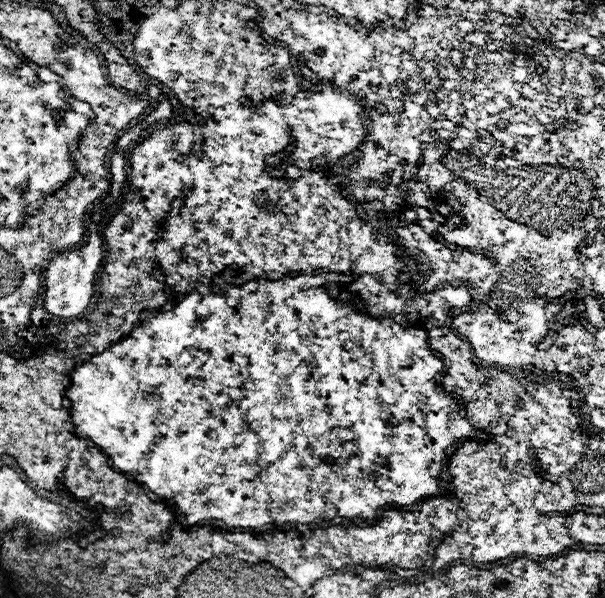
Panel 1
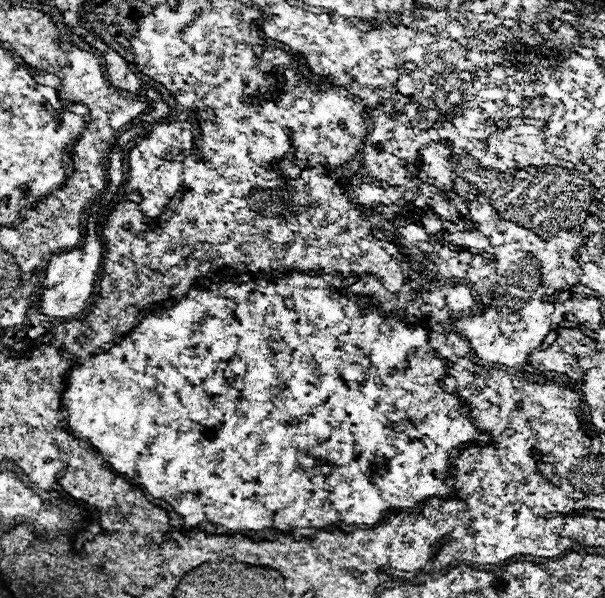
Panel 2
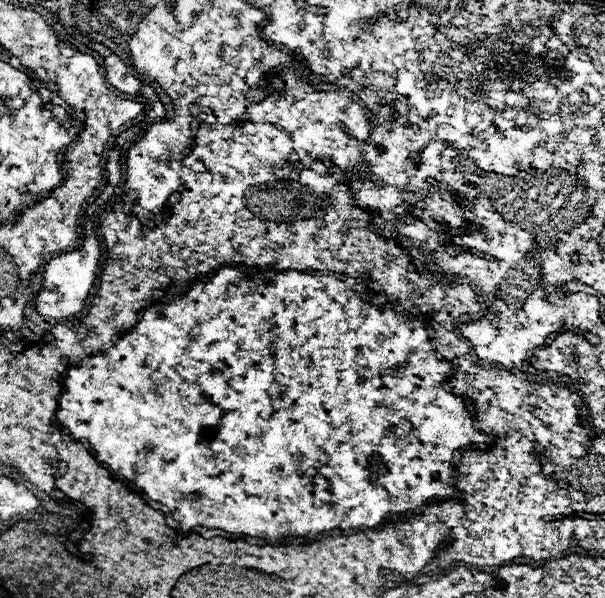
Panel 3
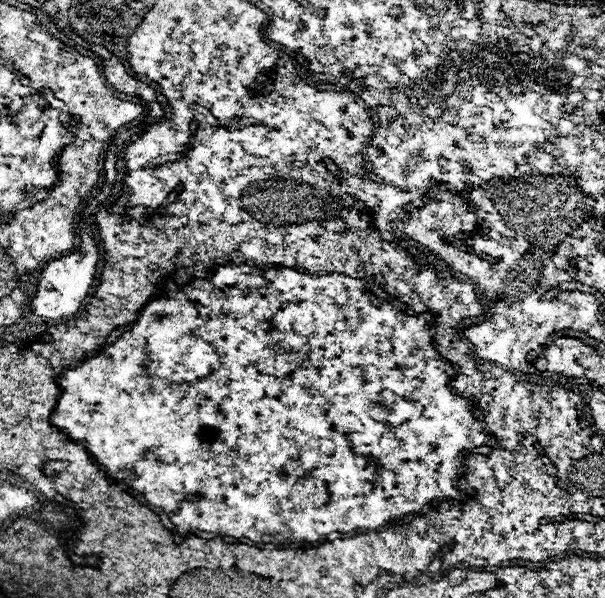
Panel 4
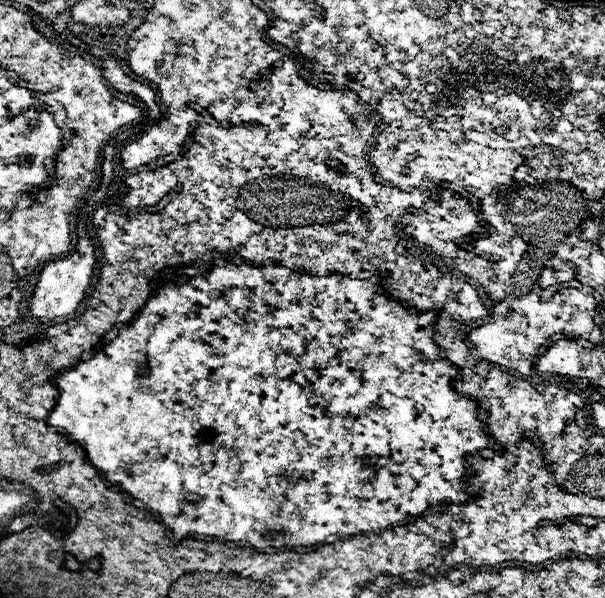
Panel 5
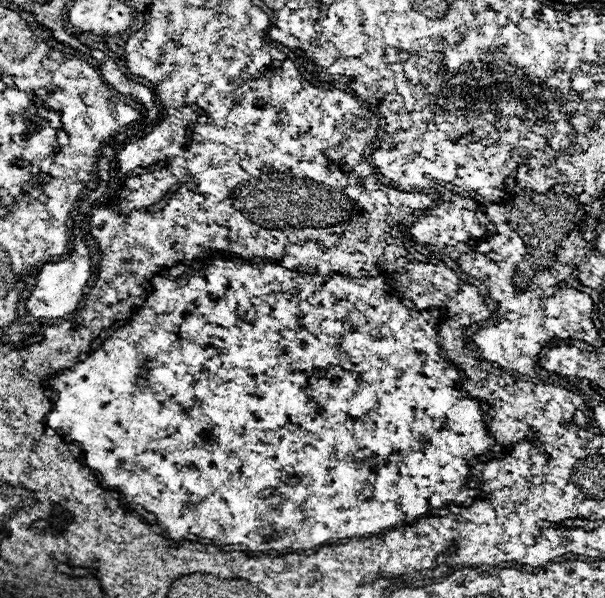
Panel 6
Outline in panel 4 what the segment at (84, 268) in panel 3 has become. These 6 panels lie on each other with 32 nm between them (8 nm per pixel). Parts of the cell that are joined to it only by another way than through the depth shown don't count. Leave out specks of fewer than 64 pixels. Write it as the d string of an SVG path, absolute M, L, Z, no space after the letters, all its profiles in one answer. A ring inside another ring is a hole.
M82 230L79 235L80 243L72 254L58 258L58 260L52 260L44 266L42 276L40 276L40 284L36 290L36 298L32 300L32 310L36 312L36 316L52 318L52 320L70 316L70 314L78 312L80 302L86 298L88 288L92 286L92 280L94 280L96 264L98 264L98 246L96 246L96 240Z

